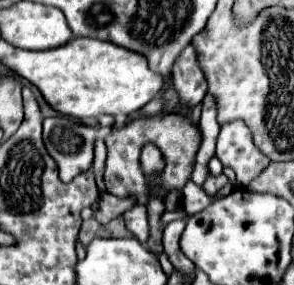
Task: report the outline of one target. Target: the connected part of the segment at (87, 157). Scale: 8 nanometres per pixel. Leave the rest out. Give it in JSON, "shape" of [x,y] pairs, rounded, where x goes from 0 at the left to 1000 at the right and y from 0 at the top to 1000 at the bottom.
{"shape":[[[194,404],[146,425],[146,495],[201,579],[201,621],[235,642],[316,579],[323,446],[276,439],[248,411]]]}

